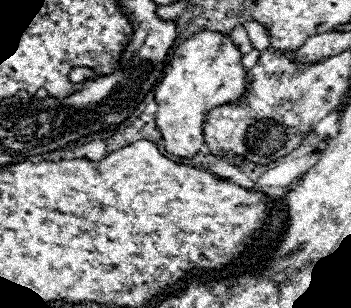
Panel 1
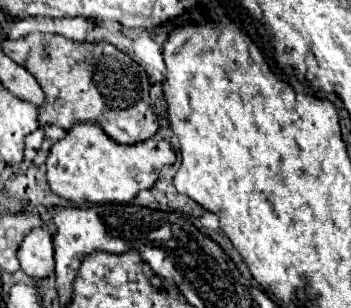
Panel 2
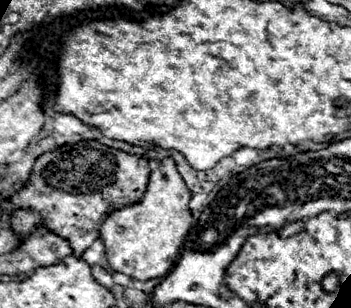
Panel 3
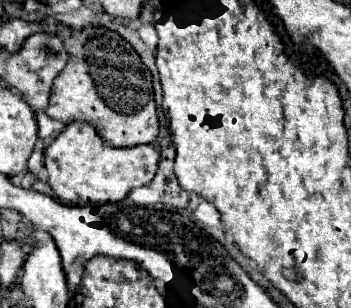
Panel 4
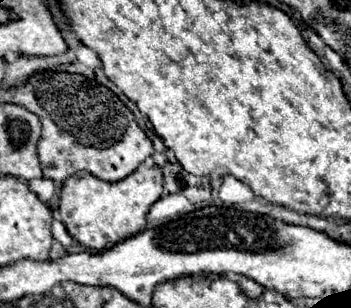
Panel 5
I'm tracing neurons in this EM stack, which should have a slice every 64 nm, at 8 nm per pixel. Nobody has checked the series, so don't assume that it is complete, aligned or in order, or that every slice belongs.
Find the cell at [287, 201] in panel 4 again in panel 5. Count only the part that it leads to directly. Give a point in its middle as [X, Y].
[231, 88]

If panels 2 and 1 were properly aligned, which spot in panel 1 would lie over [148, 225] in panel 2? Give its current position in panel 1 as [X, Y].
[126, 96]

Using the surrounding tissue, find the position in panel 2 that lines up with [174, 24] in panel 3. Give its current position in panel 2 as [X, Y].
[289, 91]

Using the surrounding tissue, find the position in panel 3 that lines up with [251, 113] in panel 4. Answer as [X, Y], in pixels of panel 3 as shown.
[176, 68]

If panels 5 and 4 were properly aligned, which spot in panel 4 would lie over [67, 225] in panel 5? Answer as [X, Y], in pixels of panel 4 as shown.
[46, 163]

